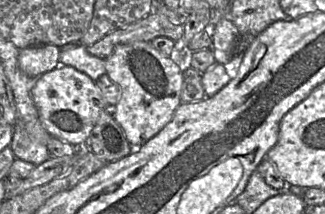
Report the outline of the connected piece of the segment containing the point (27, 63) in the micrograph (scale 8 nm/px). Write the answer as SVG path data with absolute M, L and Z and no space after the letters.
M42 44L19 50L18 63L21 71L37 79L60 65L61 48L53 44Z

